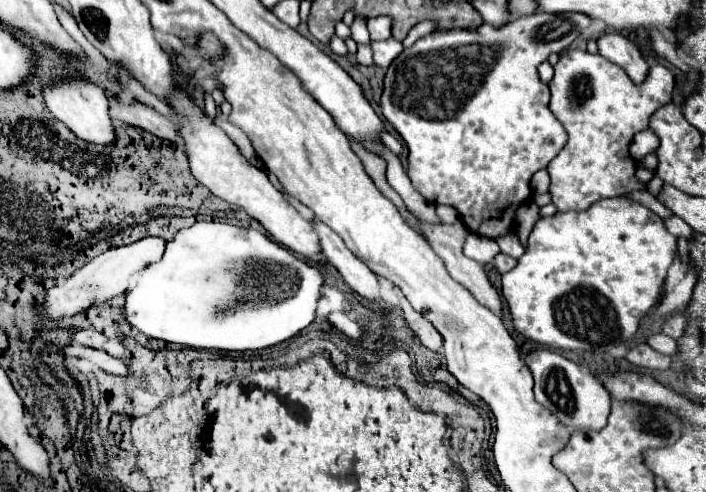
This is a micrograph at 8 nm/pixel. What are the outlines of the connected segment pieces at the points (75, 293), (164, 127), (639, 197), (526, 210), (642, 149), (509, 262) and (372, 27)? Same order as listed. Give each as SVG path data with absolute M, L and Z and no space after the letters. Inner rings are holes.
M145 236L133 244L119 246L119 248L109 248L105 254L93 258L89 264L85 264L79 272L75 272L69 280L53 286L47 292L47 298L41 306L43 318L45 320L59 320L63 316L73 316L81 310L91 308L93 304L101 304L111 296L123 294L127 290L127 282L133 274L145 270L149 264L159 262L161 254L165 252L165 240L157 236Z
M115 96L115 102L111 104L109 108L109 116L113 120L119 120L119 122L125 122L129 126L137 126L137 128L143 128L159 138L165 138L165 140L171 140L175 144L181 144L181 136L177 132L177 128L173 126L173 122L169 122L165 116L161 116L159 112L155 112L151 106L147 104L141 104L137 100L131 100L131 102L123 102Z
M648 190L632 192L627 194L627 197L643 204L645 207L655 212L655 214L657 214L662 219L674 215L660 201L658 201L657 198L655 198Z
M529 200L527 204L523 204L517 210L517 236L523 244L523 248L527 248L527 238L529 238L537 220L539 220L539 206L533 200Z
M647 128L647 130L639 132L639 134L633 138L629 152L631 152L631 156L633 156L635 160L641 160L643 156L655 152L657 146L659 146L659 140L657 140L655 132L651 132L651 130Z
M499 254L497 258L495 258L495 266L497 266L497 270L499 270L499 274L505 274L505 272L509 272L509 270L513 270L515 268L515 258L511 258L511 256L507 256L507 254Z
M379 16L379 18L373 18L373 20L367 20L367 26L369 26L369 32L371 32L371 40L387 40L387 38L391 38L393 18Z

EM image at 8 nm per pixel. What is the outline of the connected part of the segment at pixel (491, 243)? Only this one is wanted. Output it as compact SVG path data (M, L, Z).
M473 232L467 234L465 238L465 244L463 244L463 254L479 264L487 264L491 262L497 254L499 254L499 246L495 240L489 240L489 238L483 238L483 236L477 236Z

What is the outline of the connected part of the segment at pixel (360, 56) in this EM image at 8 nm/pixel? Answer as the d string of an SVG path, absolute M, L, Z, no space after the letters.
M357 44L357 54L355 54L357 62L363 66L371 66L373 64L373 50L369 44Z

